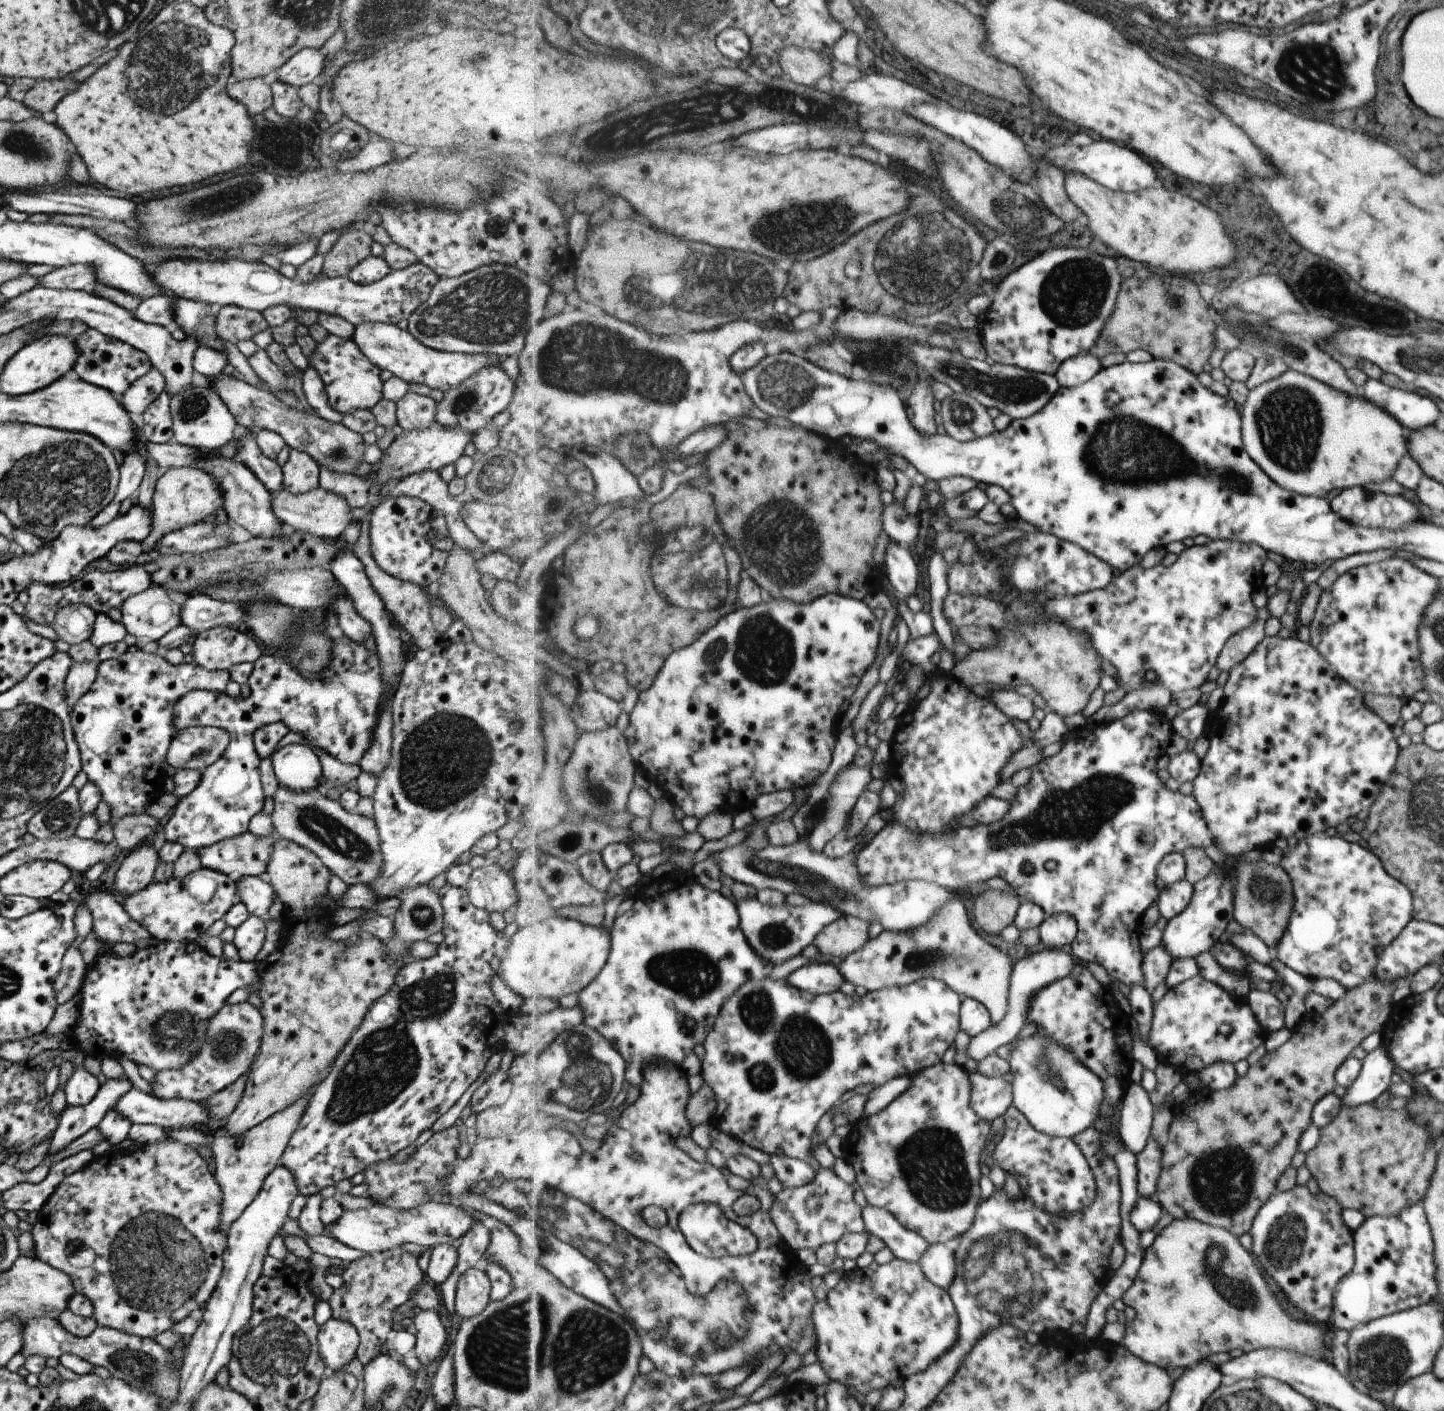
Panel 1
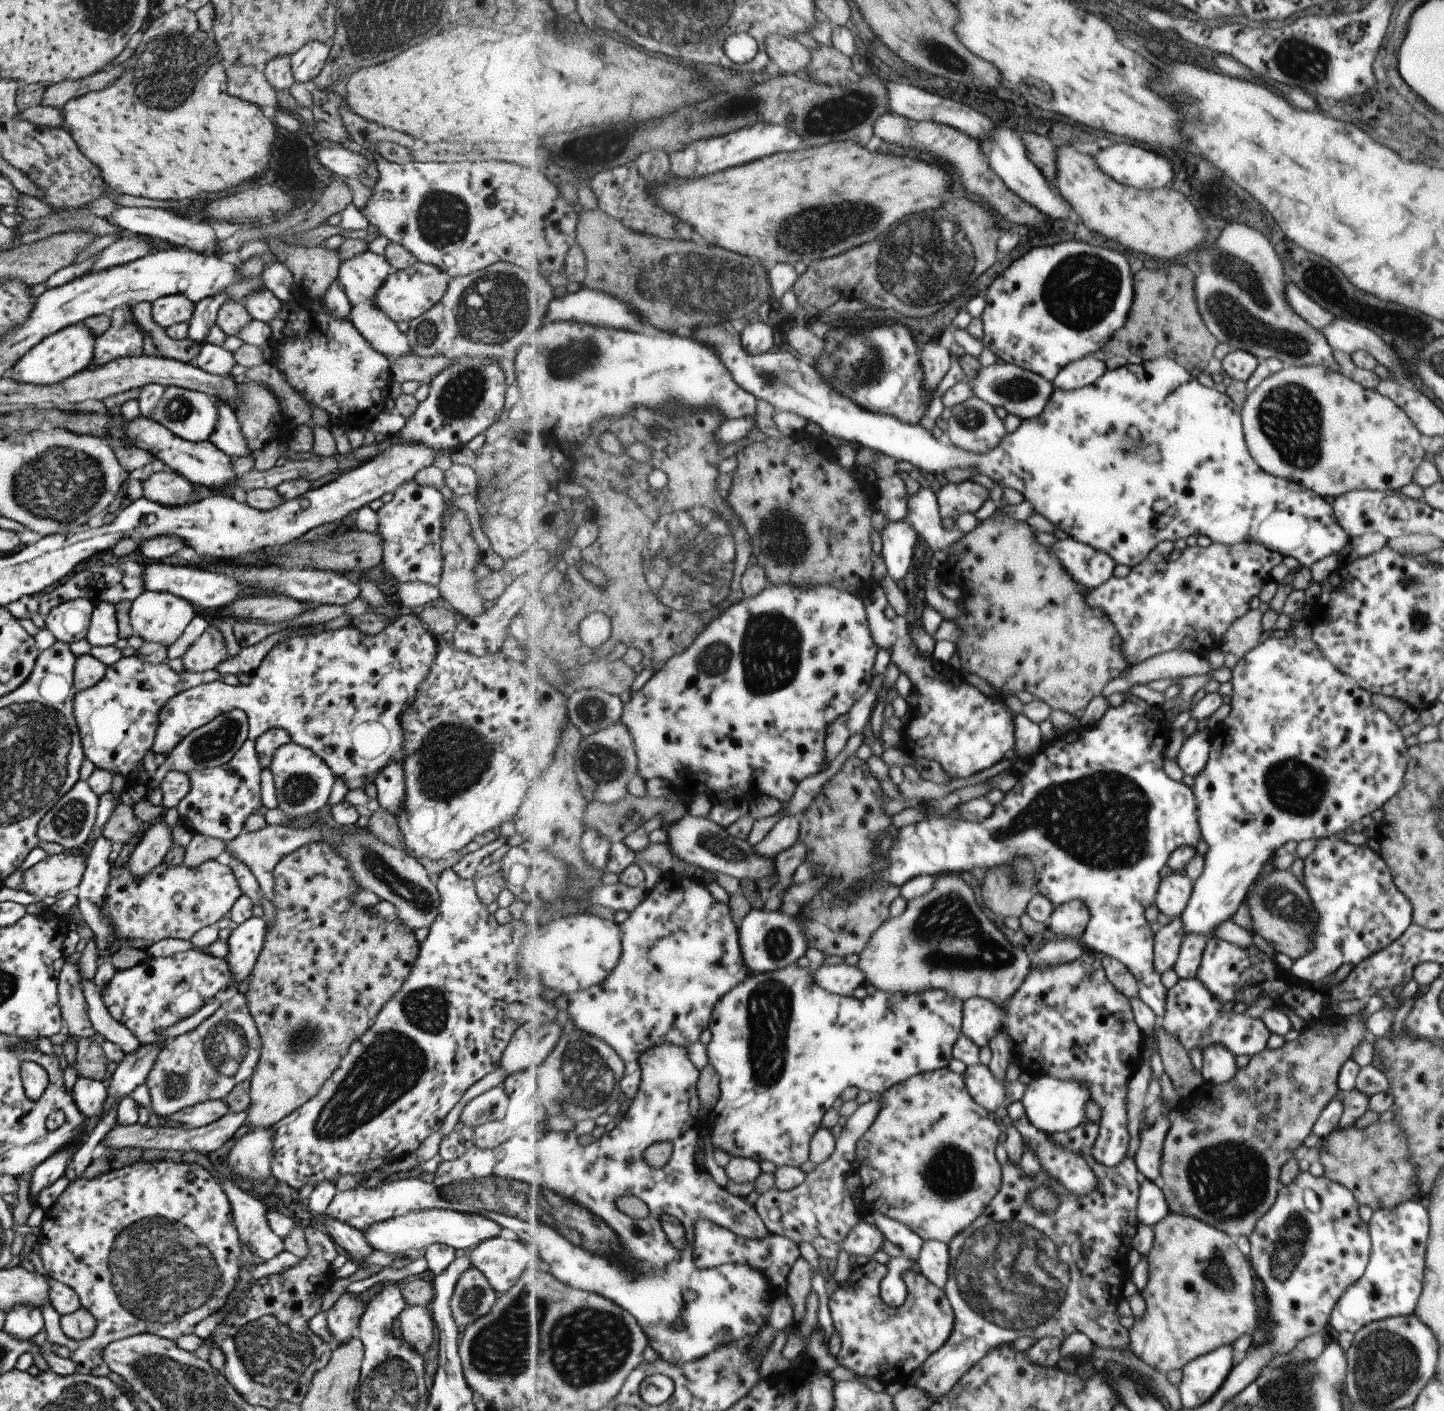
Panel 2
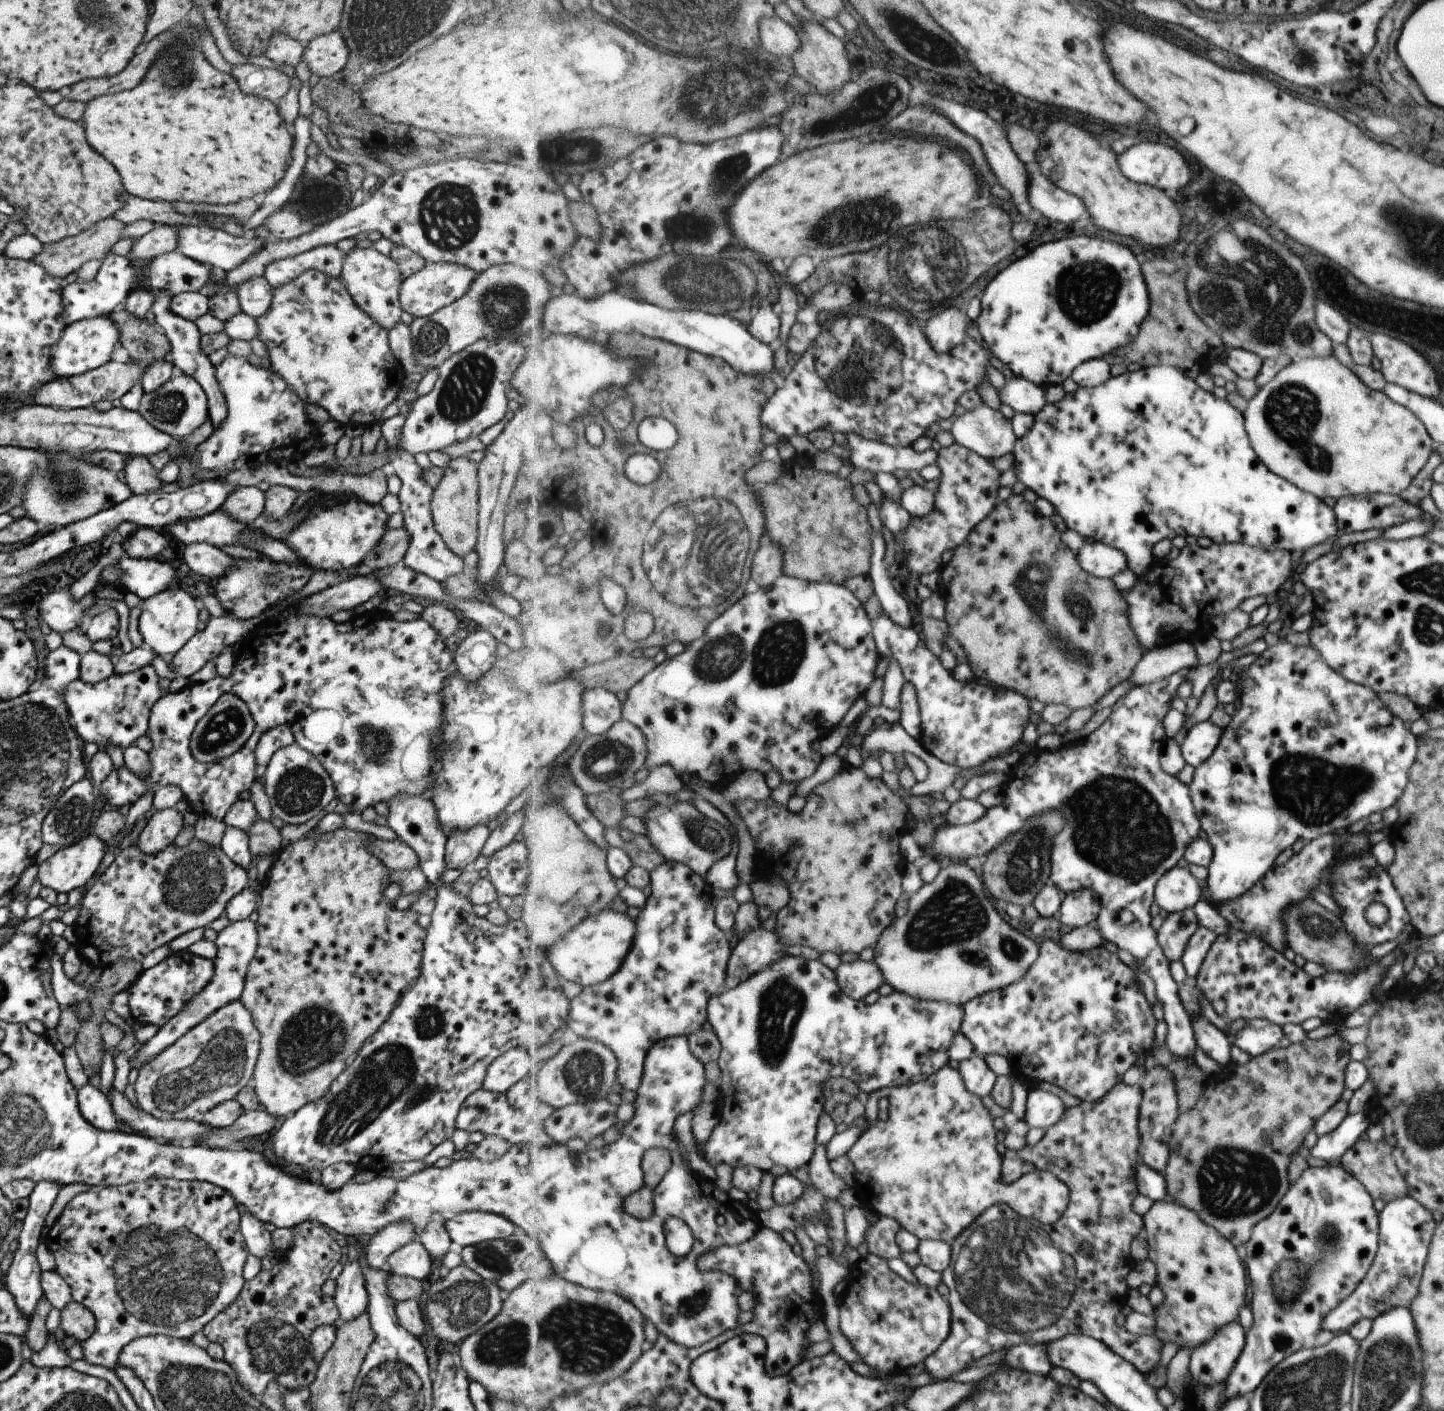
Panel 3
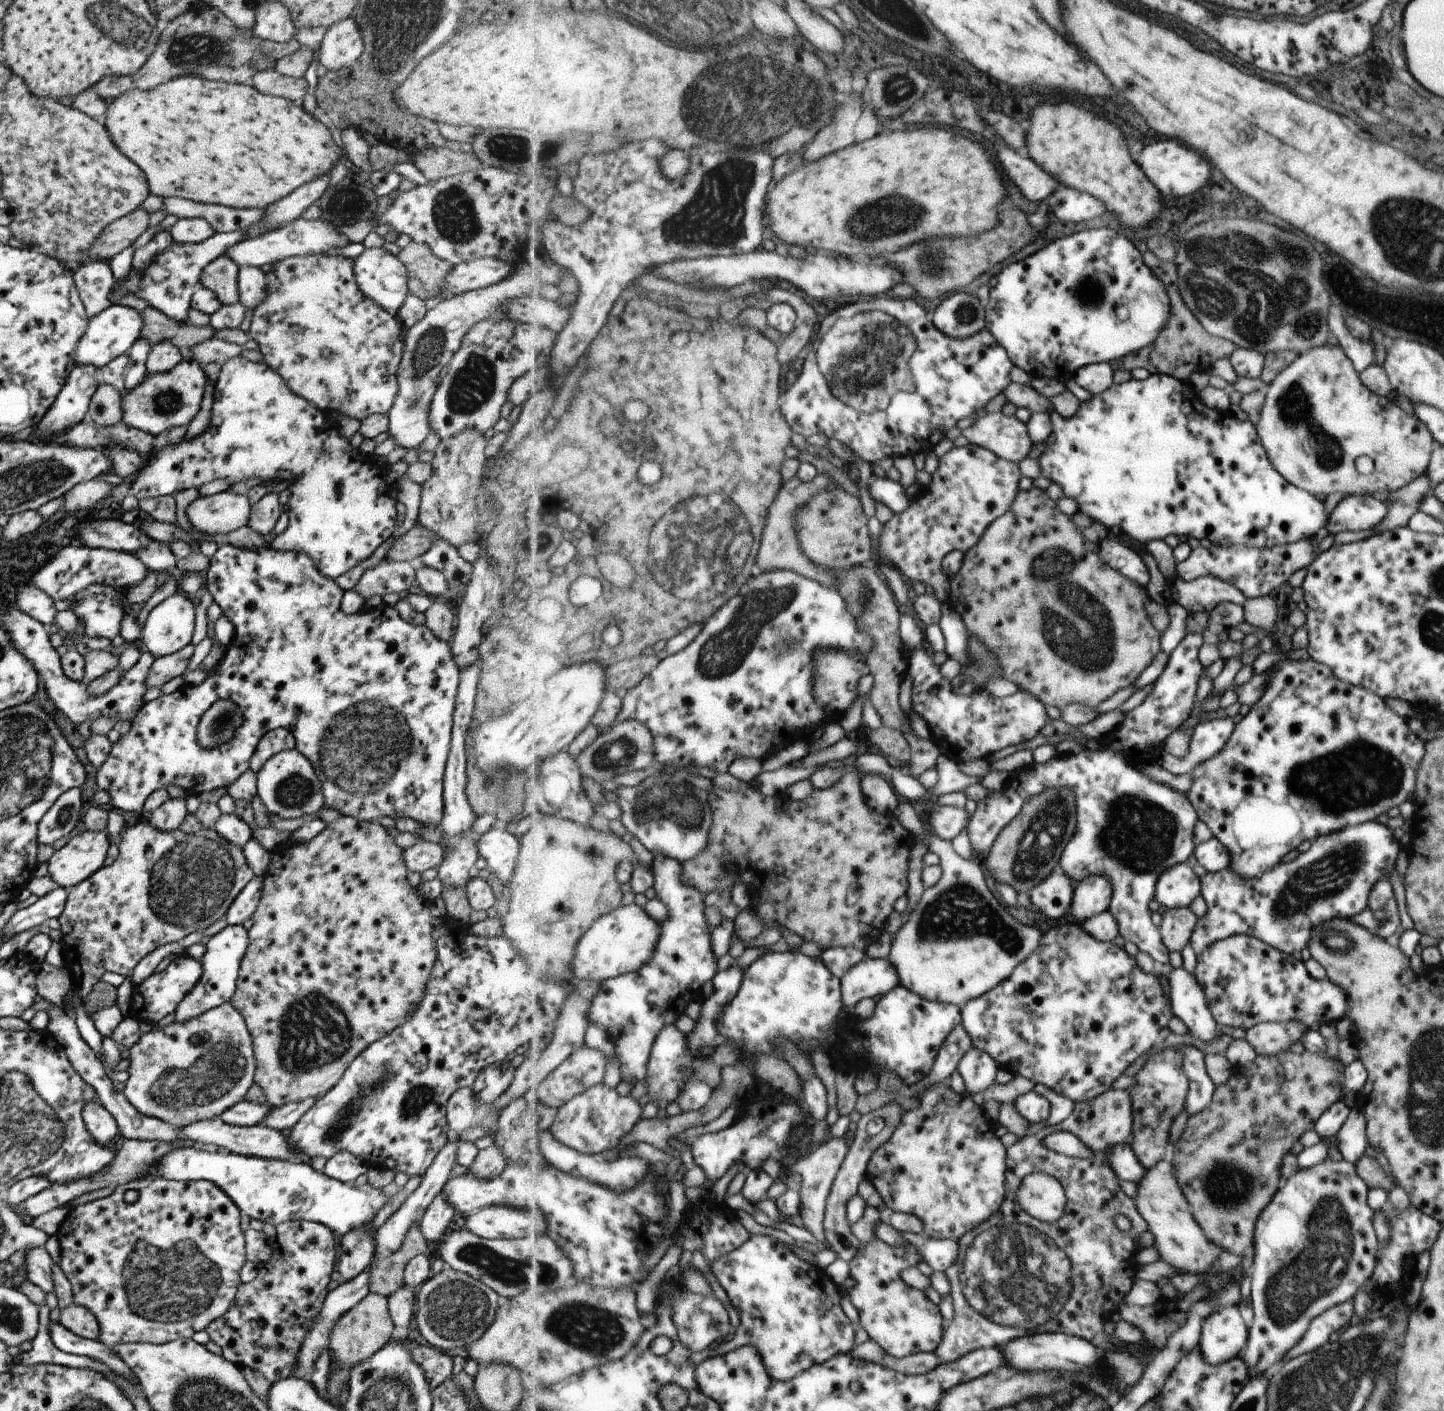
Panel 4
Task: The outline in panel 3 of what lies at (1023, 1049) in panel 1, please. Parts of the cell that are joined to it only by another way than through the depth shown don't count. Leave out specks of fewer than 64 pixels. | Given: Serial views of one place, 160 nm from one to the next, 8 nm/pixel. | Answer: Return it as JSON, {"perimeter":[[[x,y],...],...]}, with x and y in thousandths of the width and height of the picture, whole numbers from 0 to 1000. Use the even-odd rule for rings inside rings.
{"perimeter":[[[715,771],[713,773],[709,793],[713,796],[713,799],[718,799],[724,801],[731,798],[736,792],[738,786],[738,782],[733,777]]]}

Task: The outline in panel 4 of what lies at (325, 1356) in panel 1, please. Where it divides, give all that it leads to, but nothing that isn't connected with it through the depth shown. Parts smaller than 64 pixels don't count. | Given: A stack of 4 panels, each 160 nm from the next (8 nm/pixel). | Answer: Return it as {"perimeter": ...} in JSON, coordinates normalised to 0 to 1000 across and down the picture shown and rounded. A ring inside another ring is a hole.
{"perimeter":[[[251,867],[250,870],[244,870],[236,876],[235,880],[236,889],[233,889],[235,910],[242,909],[246,904],[249,904],[258,893],[258,876],[260,874],[256,869],[256,867]]]}

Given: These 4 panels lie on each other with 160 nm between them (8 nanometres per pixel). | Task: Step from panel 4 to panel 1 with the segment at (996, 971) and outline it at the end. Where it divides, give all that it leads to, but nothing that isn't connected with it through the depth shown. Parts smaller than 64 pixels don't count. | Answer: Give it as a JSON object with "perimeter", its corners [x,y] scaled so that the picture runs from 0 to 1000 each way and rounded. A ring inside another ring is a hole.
{"perimeter":[[[660,636],[657,642],[646,649],[646,652],[643,652],[643,655],[639,658],[632,661],[611,660],[581,683],[585,696],[600,702],[611,702],[613,700],[630,699],[638,693],[649,693],[666,707],[679,710],[685,716],[687,726],[695,724],[699,717],[699,700],[704,683],[702,683],[701,678],[692,675],[692,672],[685,669],[675,658],[672,658],[672,646],[666,636]]]}

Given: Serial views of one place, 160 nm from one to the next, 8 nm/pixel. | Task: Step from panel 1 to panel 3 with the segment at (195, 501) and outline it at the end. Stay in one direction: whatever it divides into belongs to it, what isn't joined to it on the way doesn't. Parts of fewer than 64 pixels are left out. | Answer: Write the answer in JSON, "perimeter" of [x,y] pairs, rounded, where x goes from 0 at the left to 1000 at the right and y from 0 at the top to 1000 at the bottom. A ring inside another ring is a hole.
{"perimeter":[[[91,323],[87,330],[87,344],[93,351],[100,351],[111,347],[114,342],[109,339],[109,333],[106,332],[100,324]]]}

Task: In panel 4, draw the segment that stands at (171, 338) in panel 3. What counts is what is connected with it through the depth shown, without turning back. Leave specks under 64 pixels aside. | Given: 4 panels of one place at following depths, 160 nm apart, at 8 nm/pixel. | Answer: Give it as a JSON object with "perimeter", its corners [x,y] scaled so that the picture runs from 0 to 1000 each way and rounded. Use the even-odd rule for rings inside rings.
{"perimeter":[[[169,162],[159,165],[147,166],[145,169],[138,172],[117,173],[116,177],[111,179],[110,181],[107,181],[107,184],[102,190],[99,190],[98,193],[91,190],[88,196],[82,200],[82,204],[77,210],[75,210],[75,214],[82,216],[82,211],[89,207],[91,210],[100,213],[102,214],[102,218],[110,220],[116,225],[118,225],[121,228],[128,228],[130,230],[131,214],[137,202],[139,191],[145,186],[149,184],[149,183],[153,182],[153,180],[157,176],[160,176],[161,173],[170,169],[170,167],[171,166],[170,166]]]}

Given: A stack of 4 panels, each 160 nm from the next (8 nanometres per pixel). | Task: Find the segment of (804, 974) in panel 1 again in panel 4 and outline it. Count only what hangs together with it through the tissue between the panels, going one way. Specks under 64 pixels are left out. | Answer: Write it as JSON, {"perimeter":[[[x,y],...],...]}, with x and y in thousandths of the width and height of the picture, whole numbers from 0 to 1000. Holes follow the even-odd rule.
{"perimeter":[[[614,679],[598,680],[582,694],[584,710],[589,715],[587,719],[591,719],[591,716],[596,709],[611,707],[624,698],[621,686]]]}

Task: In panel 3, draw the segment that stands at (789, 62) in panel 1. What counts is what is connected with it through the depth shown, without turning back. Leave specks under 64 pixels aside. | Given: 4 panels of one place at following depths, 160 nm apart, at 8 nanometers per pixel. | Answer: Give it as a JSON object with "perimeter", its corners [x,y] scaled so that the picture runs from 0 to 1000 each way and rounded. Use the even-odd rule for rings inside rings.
{"perimeter":[[[538,11],[527,13],[526,26],[531,37],[539,40],[548,40],[555,32],[553,21]]]}

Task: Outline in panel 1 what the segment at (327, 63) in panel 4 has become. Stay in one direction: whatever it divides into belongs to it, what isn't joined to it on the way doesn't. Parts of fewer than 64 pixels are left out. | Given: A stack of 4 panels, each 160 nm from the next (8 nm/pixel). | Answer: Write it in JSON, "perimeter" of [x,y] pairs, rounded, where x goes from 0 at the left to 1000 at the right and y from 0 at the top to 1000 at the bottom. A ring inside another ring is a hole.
{"perimeter":[[[210,34],[192,50],[190,57],[206,63],[222,54],[225,44],[224,42],[221,35]]]}

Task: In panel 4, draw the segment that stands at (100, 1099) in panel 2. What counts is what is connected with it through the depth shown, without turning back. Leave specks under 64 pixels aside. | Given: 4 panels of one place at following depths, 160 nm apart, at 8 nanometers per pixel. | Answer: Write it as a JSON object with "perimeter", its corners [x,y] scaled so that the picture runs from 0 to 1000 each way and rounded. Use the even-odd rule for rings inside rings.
{"perimeter":[[[58,781],[56,792],[62,805],[64,805],[64,810],[73,812],[75,809],[83,807],[80,794],[74,787],[66,781]]]}

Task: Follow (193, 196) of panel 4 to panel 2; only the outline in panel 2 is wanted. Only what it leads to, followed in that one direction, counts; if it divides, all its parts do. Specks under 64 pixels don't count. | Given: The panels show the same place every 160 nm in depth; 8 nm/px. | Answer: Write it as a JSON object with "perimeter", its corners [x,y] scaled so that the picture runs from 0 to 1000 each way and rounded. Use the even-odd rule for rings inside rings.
{"perimeter":[[[126,4],[120,6],[112,11],[109,11],[109,13],[106,14],[102,20],[100,20],[96,33],[91,38],[91,41],[85,47],[85,51],[82,54],[82,57],[77,58],[75,62],[73,61],[70,64],[60,65],[58,68],[45,72],[42,77],[44,91],[51,98],[51,102],[53,103],[56,111],[59,111],[59,113],[62,116],[67,118],[67,122],[69,122],[70,128],[73,129],[73,132],[77,135],[91,140],[125,142],[125,140],[136,139],[139,136],[153,136],[156,133],[160,133],[160,132],[166,130],[167,128],[178,126],[178,125],[181,125],[184,122],[184,118],[186,115],[188,105],[189,105],[189,101],[190,101],[190,91],[188,86],[182,82],[181,77],[178,77],[177,74],[166,71],[166,69],[158,68],[157,65],[157,53],[155,52],[156,46],[150,35],[150,31],[143,27],[143,24],[138,20],[134,9]]]}

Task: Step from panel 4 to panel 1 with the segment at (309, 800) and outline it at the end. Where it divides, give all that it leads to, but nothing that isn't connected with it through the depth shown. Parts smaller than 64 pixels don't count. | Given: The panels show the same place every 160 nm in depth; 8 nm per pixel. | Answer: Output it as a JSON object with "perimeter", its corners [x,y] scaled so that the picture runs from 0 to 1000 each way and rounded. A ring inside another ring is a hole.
{"perimeter":[[[199,527],[187,536],[193,557],[202,561],[218,559],[223,546],[221,539],[213,527]]]}

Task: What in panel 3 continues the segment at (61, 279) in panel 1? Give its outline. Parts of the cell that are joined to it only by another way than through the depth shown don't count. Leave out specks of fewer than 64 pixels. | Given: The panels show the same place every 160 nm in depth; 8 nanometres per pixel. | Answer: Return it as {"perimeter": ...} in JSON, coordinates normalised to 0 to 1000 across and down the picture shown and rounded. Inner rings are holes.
{"perimeter":[[[108,158],[106,163],[92,170],[92,174],[87,180],[87,183],[89,185],[95,184],[95,183],[102,184],[120,177],[123,173],[123,166],[120,160]]]}

